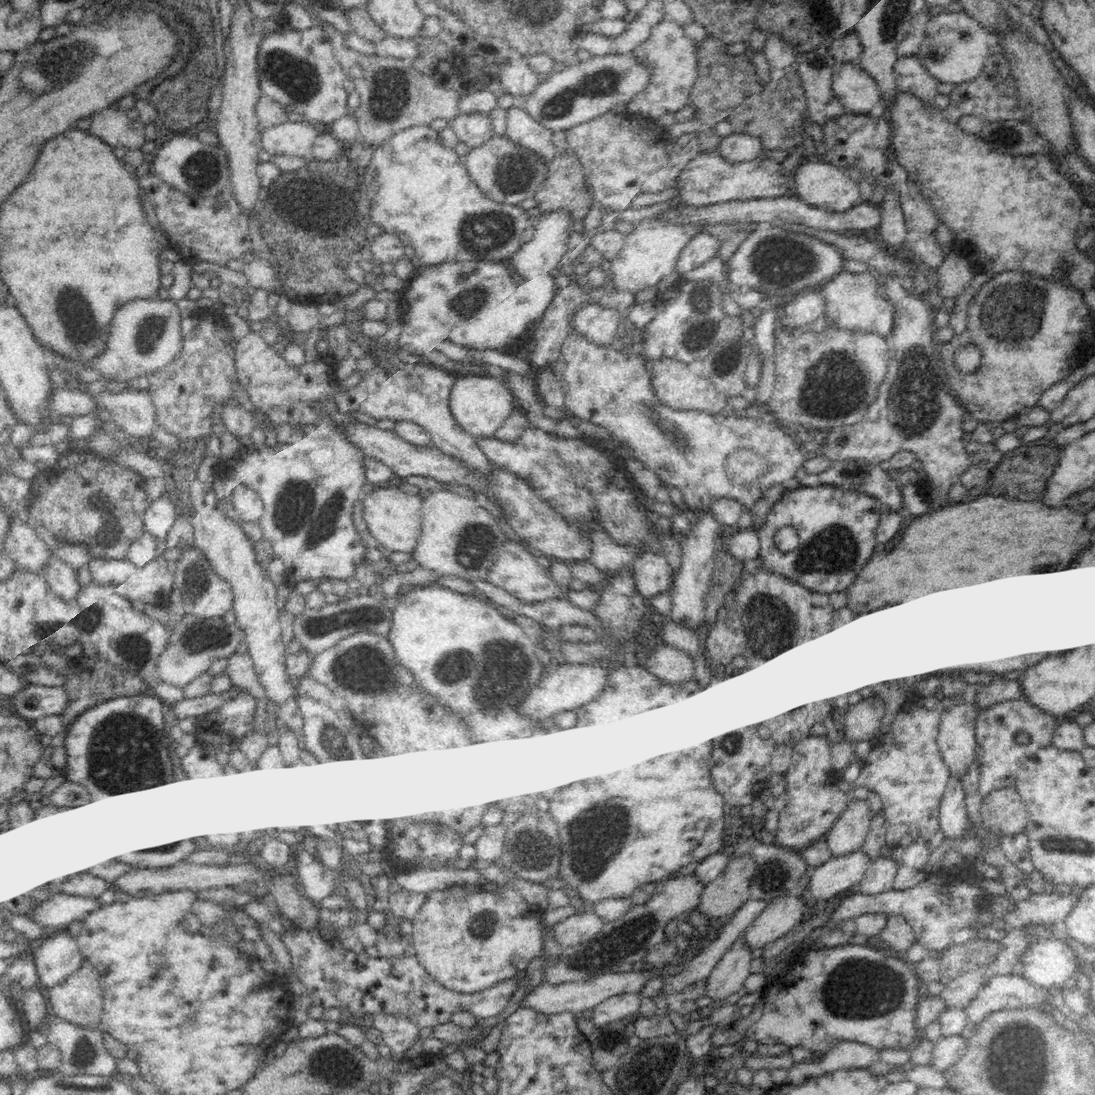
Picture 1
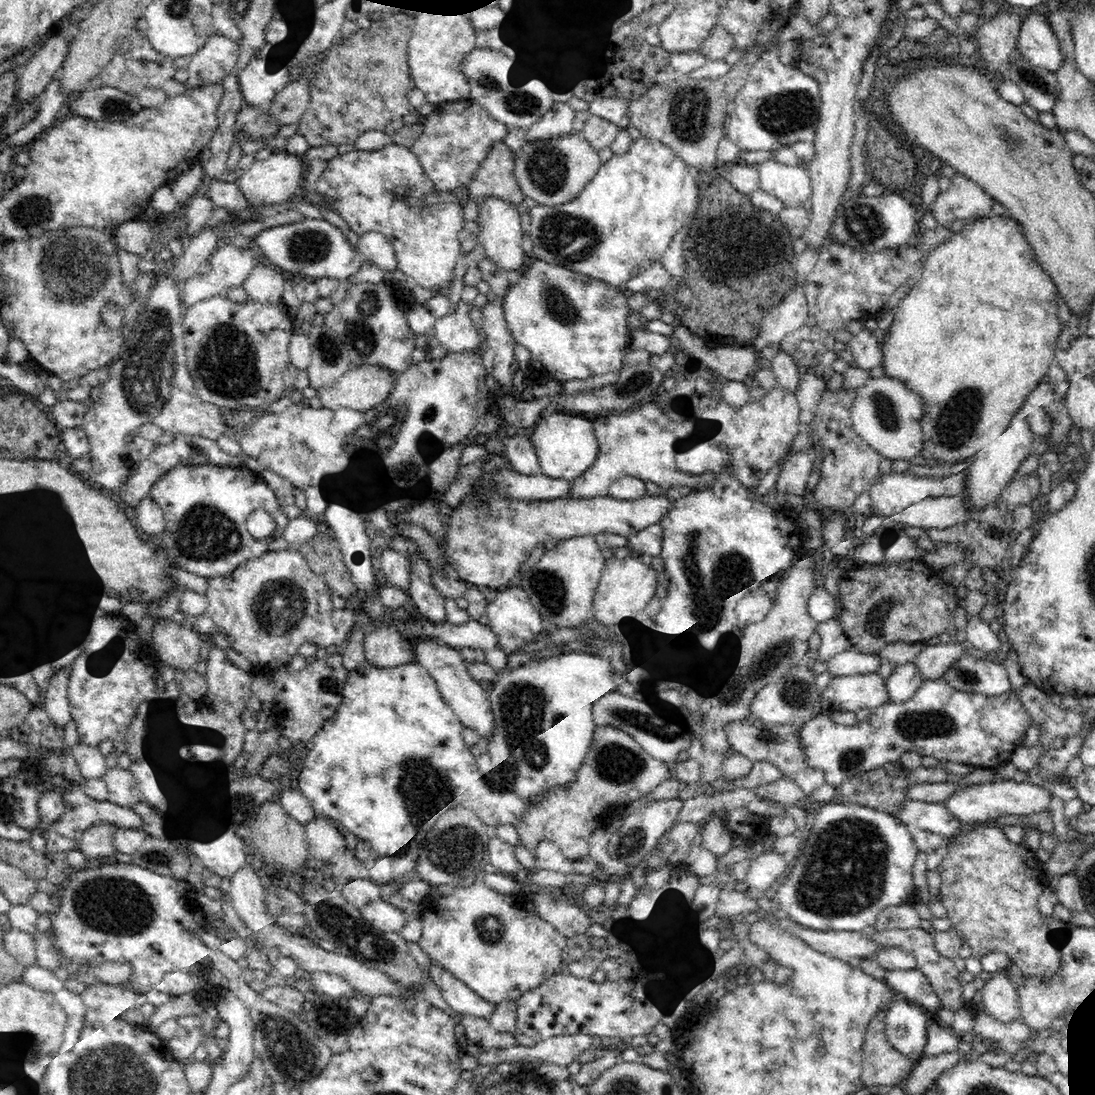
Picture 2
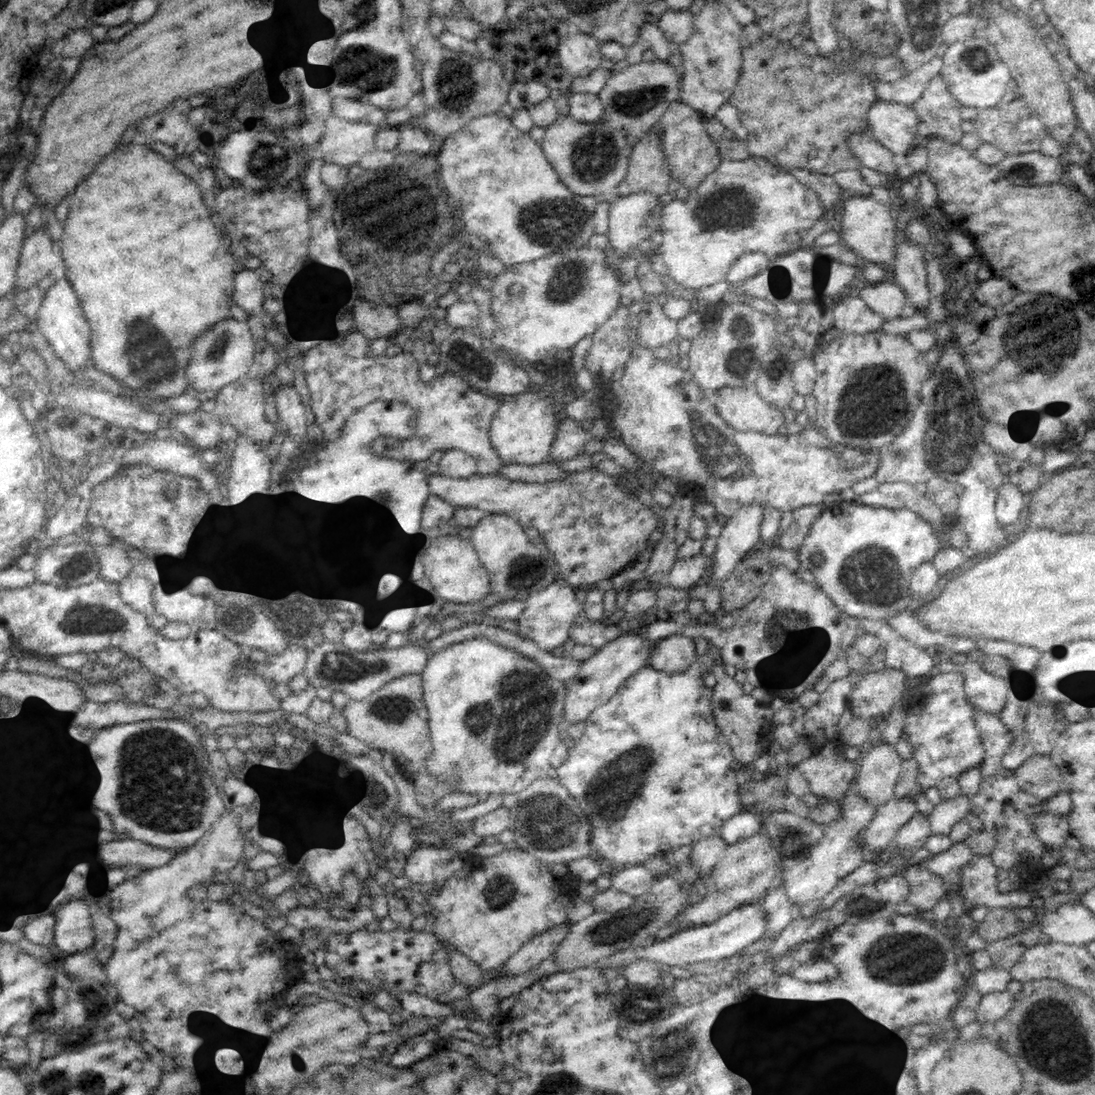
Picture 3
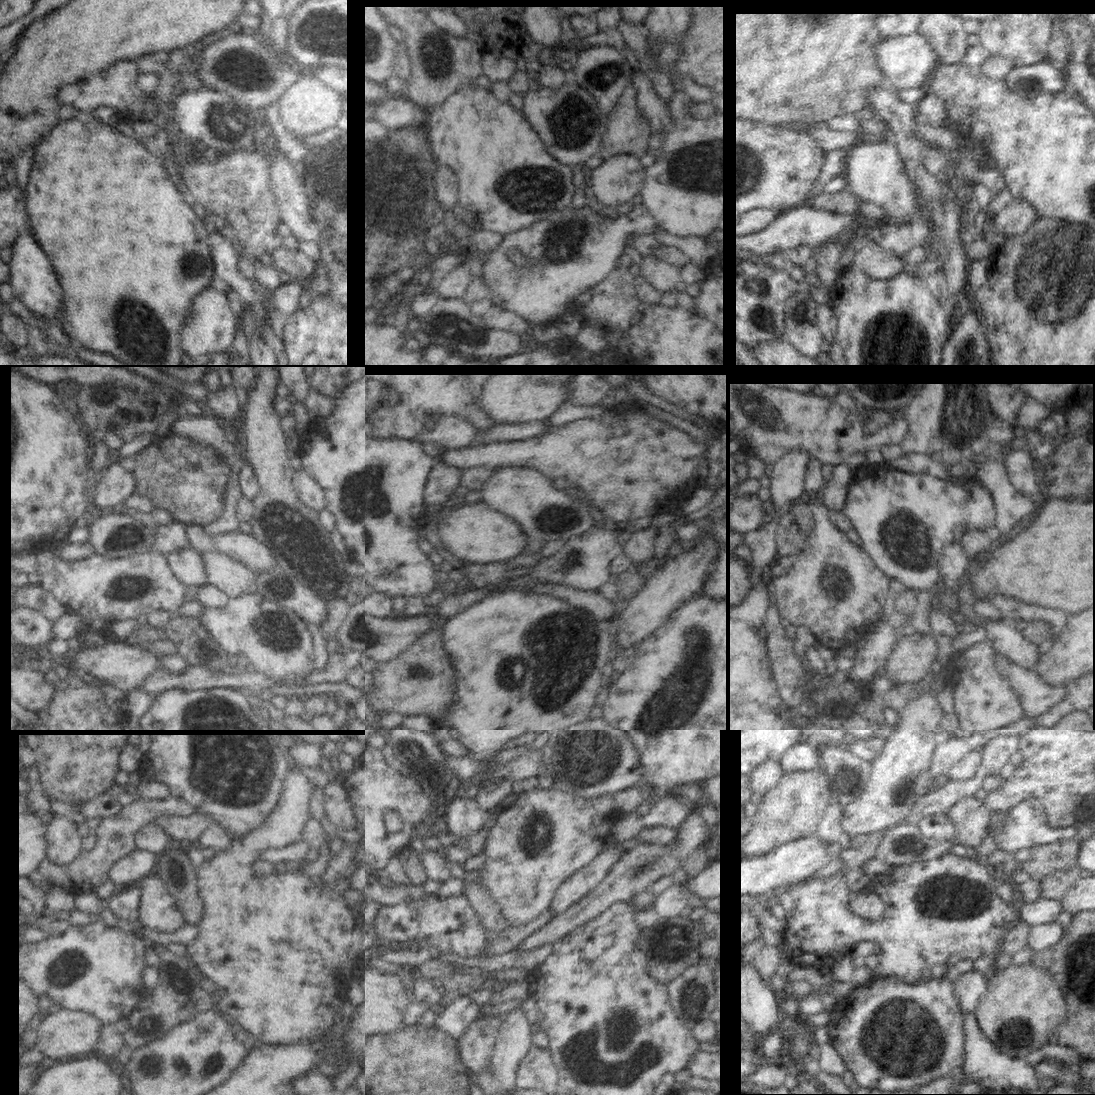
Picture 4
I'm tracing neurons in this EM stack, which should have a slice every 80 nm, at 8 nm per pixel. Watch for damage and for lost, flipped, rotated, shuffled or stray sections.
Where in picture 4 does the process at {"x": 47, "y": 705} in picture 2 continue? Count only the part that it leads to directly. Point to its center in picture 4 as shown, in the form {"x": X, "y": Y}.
{"x": 1037, "y": 698}

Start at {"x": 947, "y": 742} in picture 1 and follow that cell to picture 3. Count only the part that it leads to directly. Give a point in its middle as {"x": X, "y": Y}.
{"x": 987, "y": 693}

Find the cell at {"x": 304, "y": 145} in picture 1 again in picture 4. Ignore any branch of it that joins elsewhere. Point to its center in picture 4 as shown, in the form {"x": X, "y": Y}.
{"x": 310, "y": 107}

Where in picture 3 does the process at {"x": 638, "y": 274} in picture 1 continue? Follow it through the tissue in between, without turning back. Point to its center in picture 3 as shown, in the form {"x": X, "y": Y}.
{"x": 745, "y": 206}

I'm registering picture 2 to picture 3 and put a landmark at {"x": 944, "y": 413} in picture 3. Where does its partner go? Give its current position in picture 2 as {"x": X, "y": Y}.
{"x": 157, "y": 362}

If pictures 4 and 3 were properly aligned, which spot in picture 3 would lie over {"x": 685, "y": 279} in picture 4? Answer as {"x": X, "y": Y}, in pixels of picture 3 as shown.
{"x": 681, "y": 328}

